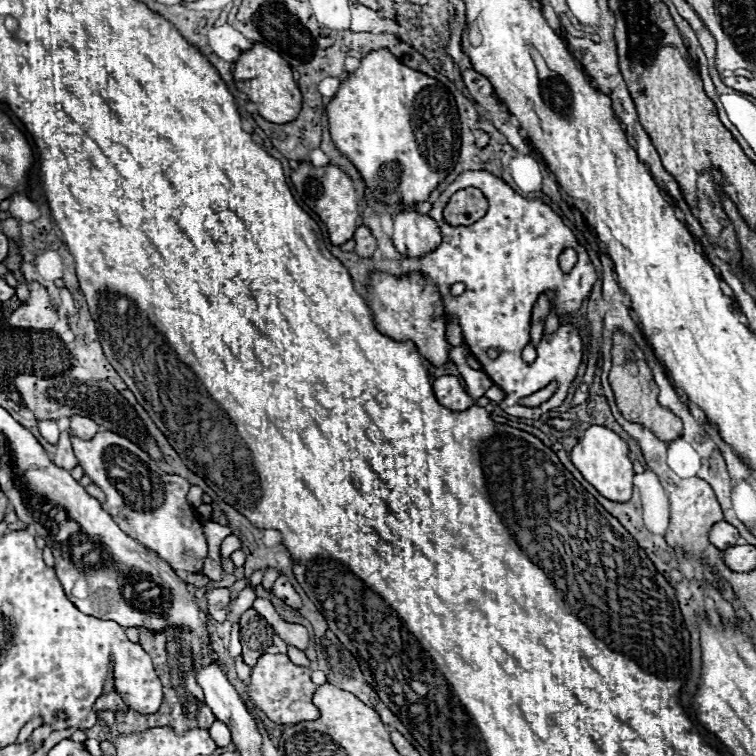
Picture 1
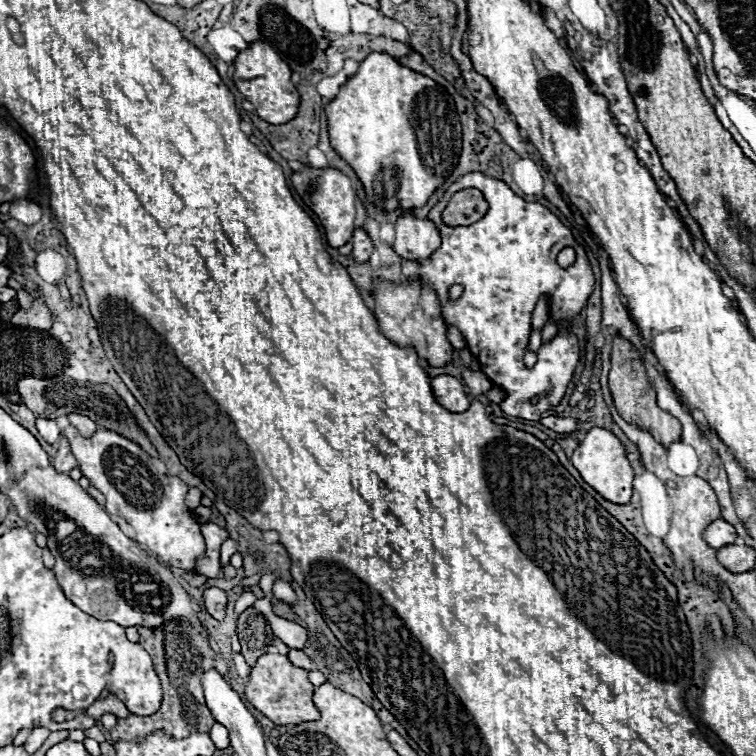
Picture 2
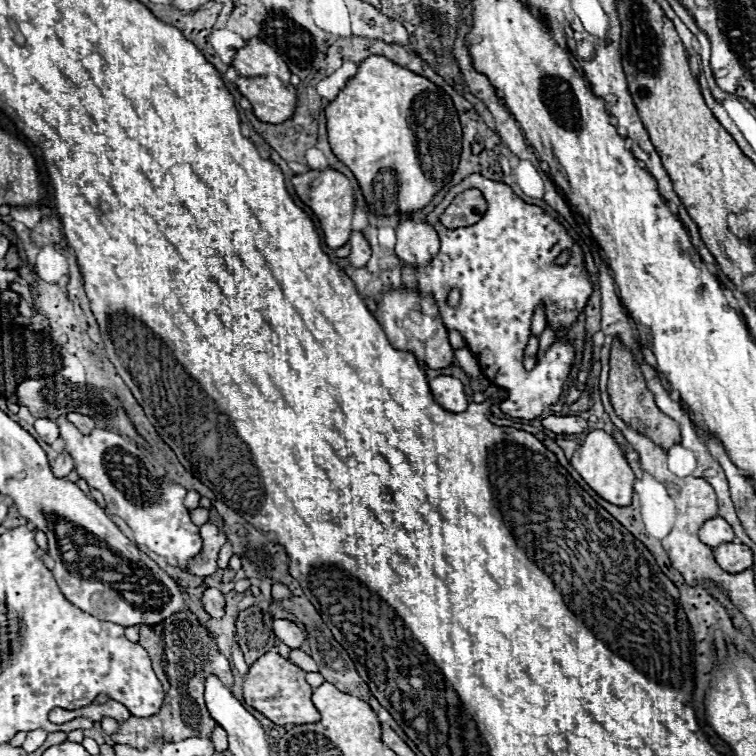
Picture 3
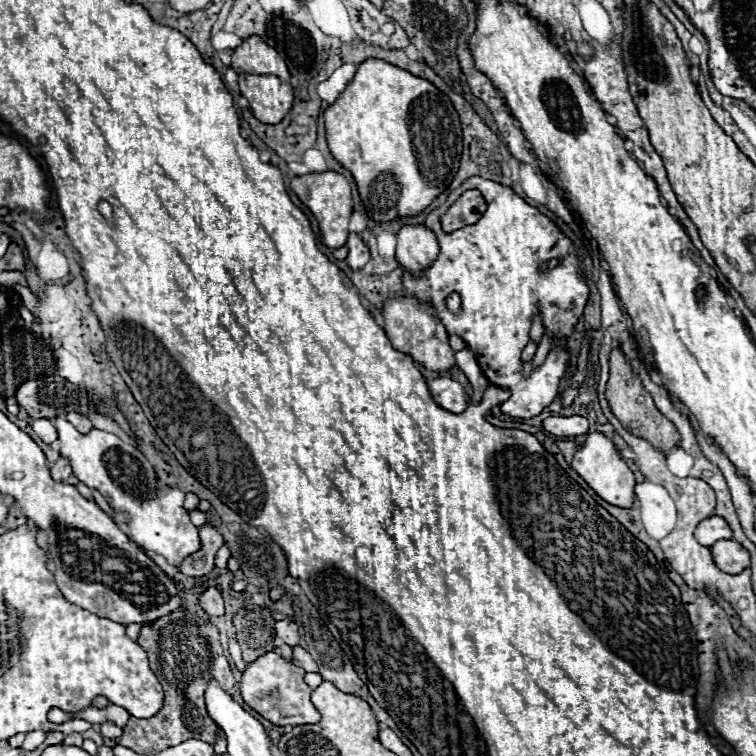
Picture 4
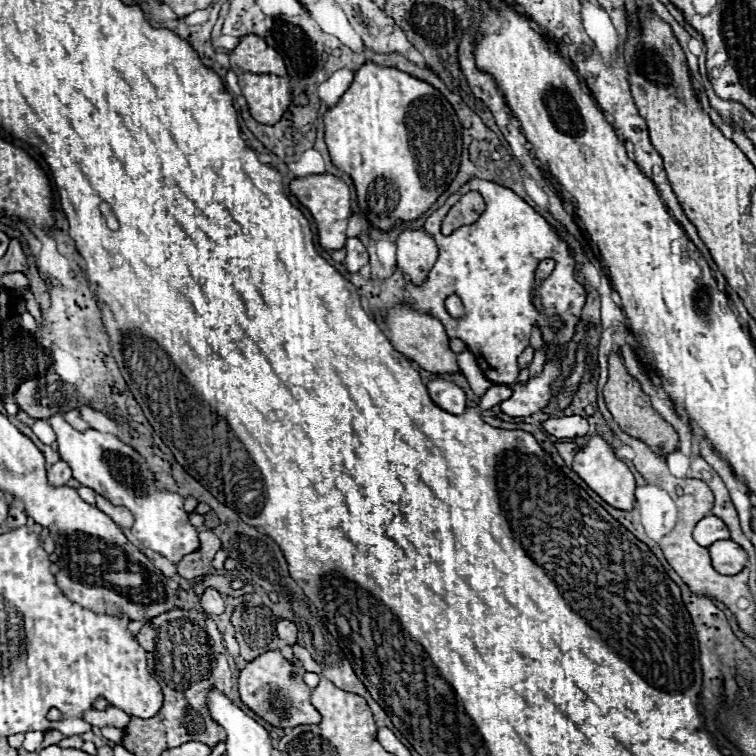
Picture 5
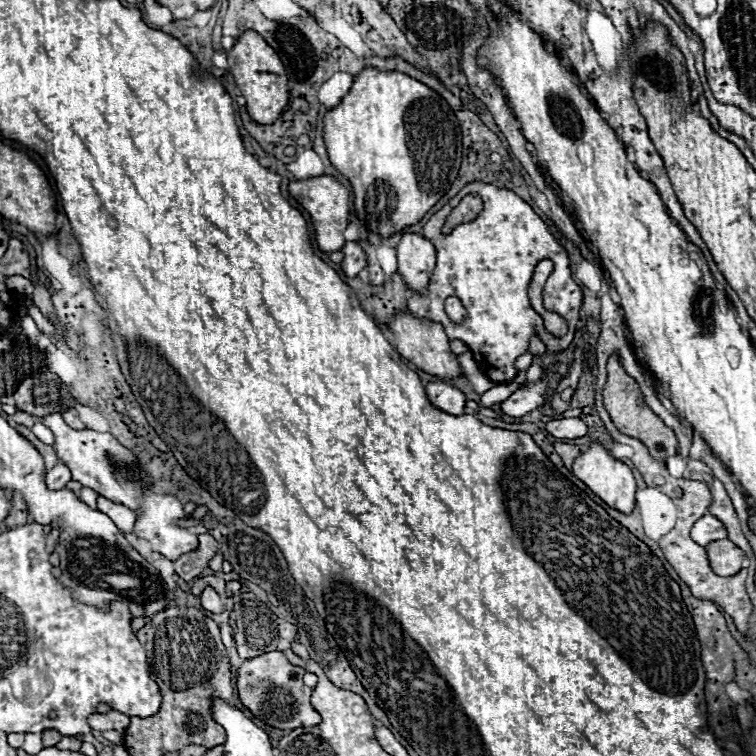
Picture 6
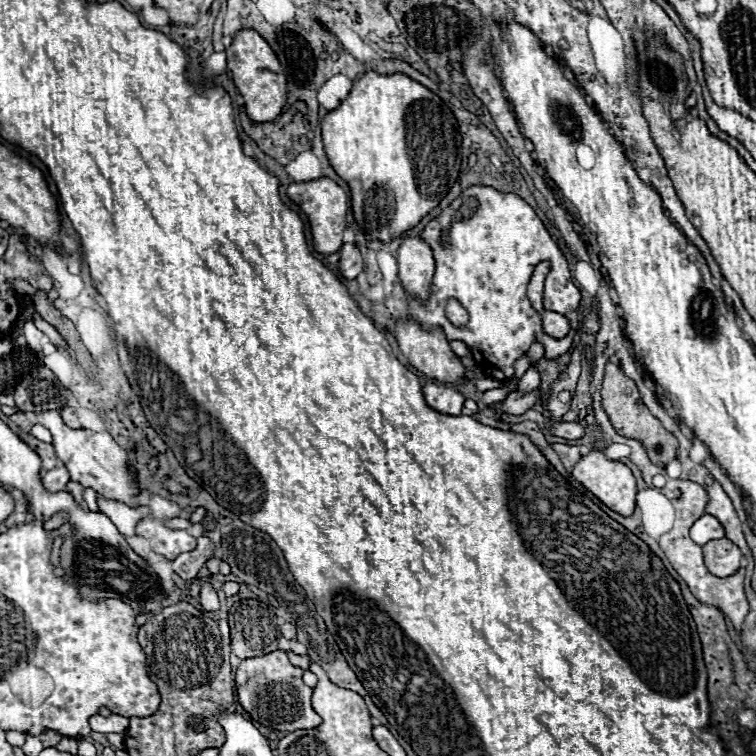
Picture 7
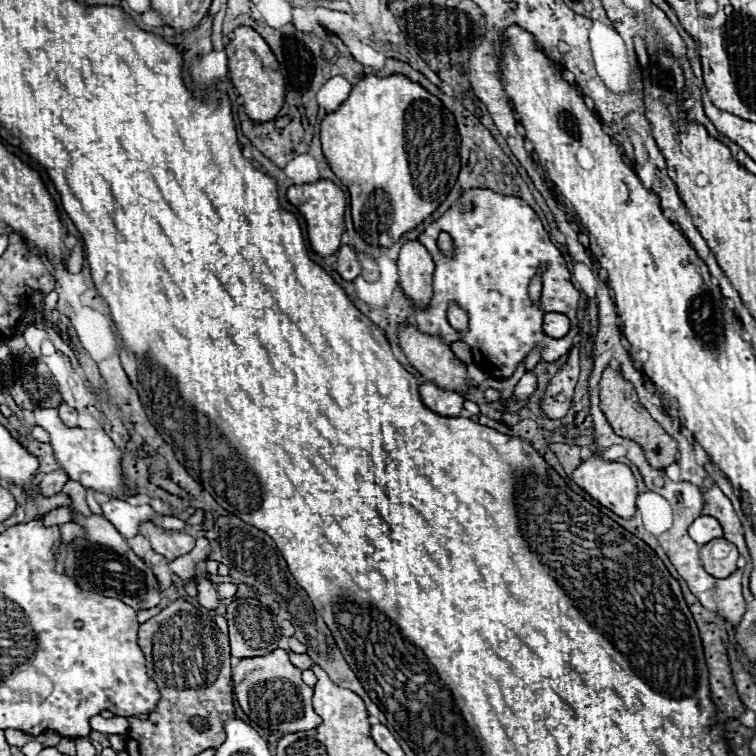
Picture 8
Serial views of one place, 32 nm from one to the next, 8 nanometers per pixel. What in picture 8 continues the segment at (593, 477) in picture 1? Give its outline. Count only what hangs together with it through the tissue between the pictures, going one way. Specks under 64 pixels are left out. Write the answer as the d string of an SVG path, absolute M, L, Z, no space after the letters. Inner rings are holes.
M592 454L588 460L582 460L576 466L572 478L594 500L614 514L634 516L638 490L632 470L626 464L610 462L598 454Z

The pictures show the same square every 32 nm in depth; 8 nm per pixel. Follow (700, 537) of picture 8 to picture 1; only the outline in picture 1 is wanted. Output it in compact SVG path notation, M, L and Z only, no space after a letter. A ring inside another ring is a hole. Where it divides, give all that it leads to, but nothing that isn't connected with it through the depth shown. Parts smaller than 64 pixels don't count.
M720 520L720 522L716 522L716 524L710 528L710 542L712 542L714 546L718 546L720 550L726 550L726 548L730 548L730 546L734 546L734 544L740 544L742 538L740 538L738 530L736 530L732 524Z

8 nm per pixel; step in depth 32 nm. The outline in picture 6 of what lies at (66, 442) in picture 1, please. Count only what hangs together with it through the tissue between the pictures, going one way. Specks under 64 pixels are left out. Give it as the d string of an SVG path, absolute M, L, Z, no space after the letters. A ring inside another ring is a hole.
M58 462L54 468L46 470L46 484L48 488L64 488L72 480L70 468L64 462Z

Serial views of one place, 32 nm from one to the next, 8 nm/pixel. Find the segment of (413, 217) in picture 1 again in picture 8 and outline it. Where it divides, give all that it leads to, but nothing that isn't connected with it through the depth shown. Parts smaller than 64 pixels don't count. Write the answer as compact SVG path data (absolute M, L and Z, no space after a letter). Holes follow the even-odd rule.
M406 240L398 254L398 274L404 294L420 308L426 308L432 296L434 260L420 240Z

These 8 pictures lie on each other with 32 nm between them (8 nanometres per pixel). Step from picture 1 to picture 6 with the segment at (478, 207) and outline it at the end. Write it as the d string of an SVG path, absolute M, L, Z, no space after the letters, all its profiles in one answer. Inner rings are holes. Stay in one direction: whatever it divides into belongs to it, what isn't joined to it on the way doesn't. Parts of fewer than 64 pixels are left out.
M466 194L460 204L450 212L450 216L446 218L446 224L442 226L444 234L450 234L458 224L466 224L472 222L480 212L482 212L482 200L478 194Z

